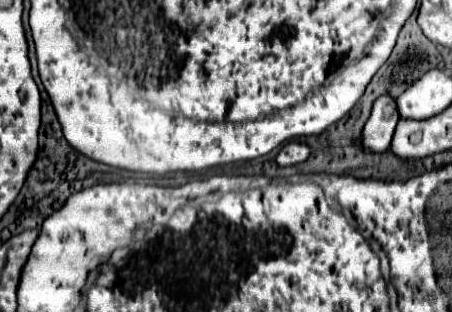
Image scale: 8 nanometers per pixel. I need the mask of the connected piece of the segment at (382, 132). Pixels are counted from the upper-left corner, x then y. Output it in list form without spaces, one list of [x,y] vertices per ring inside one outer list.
[[[381,95],[373,103],[371,117],[363,129],[365,149],[381,153],[381,151],[385,151],[385,147],[391,145],[391,137],[393,137],[397,121],[399,121],[399,111],[397,111],[395,103],[397,101],[391,95]]]

